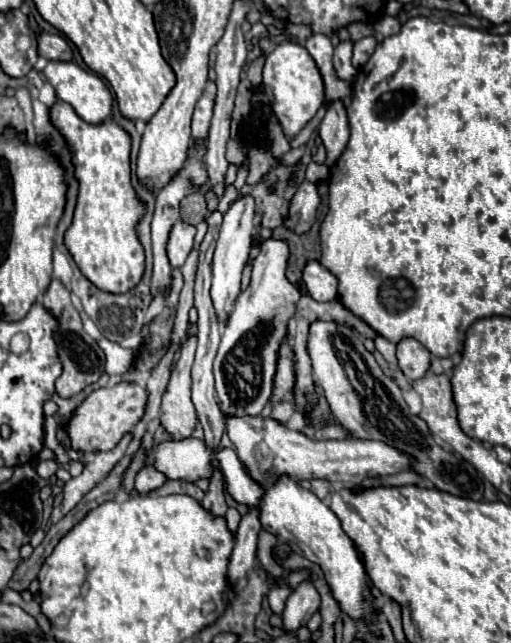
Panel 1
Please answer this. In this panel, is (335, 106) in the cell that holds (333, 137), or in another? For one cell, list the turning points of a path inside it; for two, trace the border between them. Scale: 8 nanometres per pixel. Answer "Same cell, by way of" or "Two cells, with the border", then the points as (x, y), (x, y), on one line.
Same cell, by way of (331, 113)

